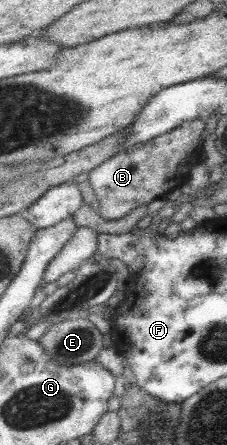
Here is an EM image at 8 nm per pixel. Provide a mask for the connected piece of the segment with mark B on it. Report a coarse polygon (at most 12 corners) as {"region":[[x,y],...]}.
{"region":[[201,117],[92,171],[119,220],[181,188],[202,162]]}

